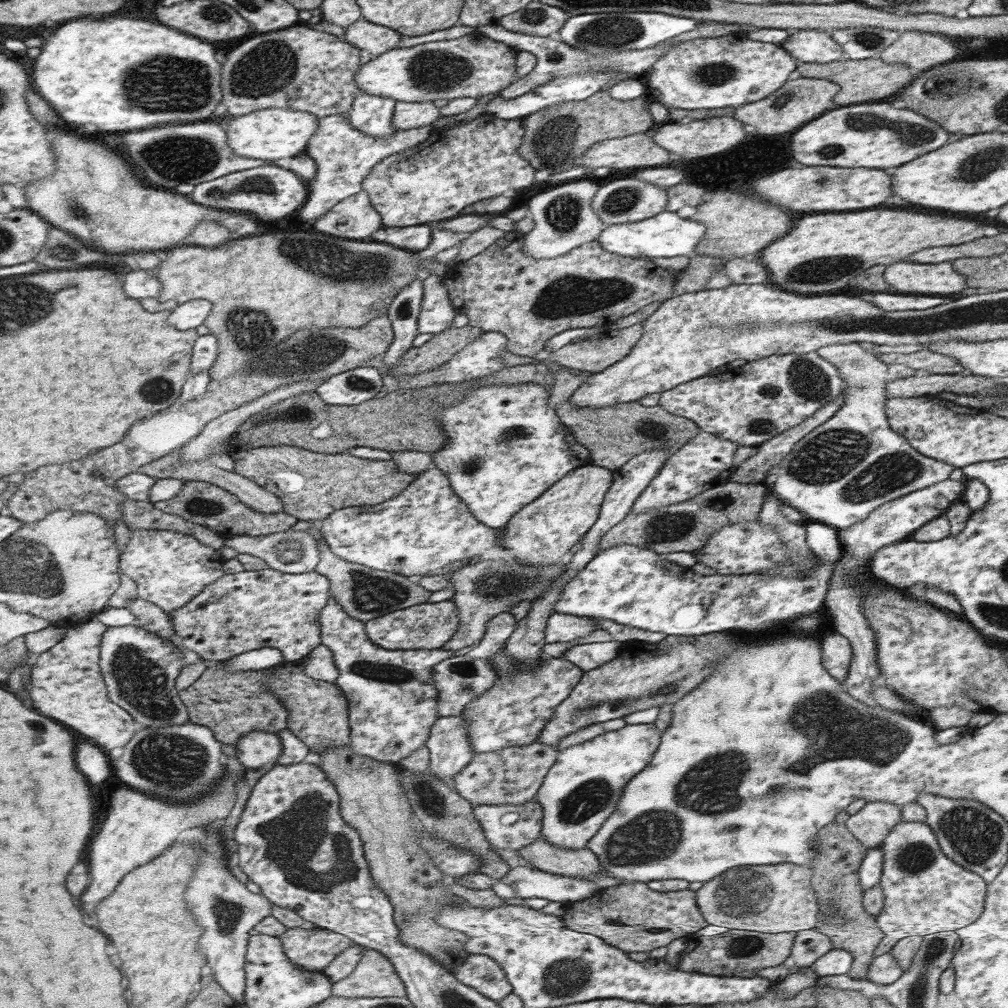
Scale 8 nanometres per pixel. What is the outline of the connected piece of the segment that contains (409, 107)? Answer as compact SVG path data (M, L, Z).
M396 101L392 125L408 130L430 125L440 116L440 109L432 102Z

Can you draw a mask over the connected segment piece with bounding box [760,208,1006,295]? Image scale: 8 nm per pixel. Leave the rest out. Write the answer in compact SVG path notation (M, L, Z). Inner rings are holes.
M856 210L800 216L792 230L760 252L761 264L769 273L769 284L776 283L784 291L802 295L838 292L842 278L850 272L876 264L902 260L912 252L928 246L956 246L984 236L996 236L1006 230L976 220L958 220L948 216L920 214L910 210Z

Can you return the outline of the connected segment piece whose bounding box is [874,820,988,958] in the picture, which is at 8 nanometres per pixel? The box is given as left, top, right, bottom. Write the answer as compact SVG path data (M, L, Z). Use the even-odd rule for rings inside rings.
M901 821L884 837L878 846L884 852L882 865L882 886L885 896L884 906L876 916L876 924L885 934L874 950L874 958L887 953L901 938L924 936L936 932L957 931L972 924L984 914L985 900L988 896L988 882L978 873L970 872L950 860L940 848L934 831L928 823Z

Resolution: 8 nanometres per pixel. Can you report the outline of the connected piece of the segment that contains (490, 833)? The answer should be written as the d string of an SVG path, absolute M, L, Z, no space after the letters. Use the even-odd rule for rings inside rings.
M534 798L524 804L478 805L474 808L476 817L484 828L485 836L495 848L519 850L528 847L534 840L540 838L544 822L544 808Z

